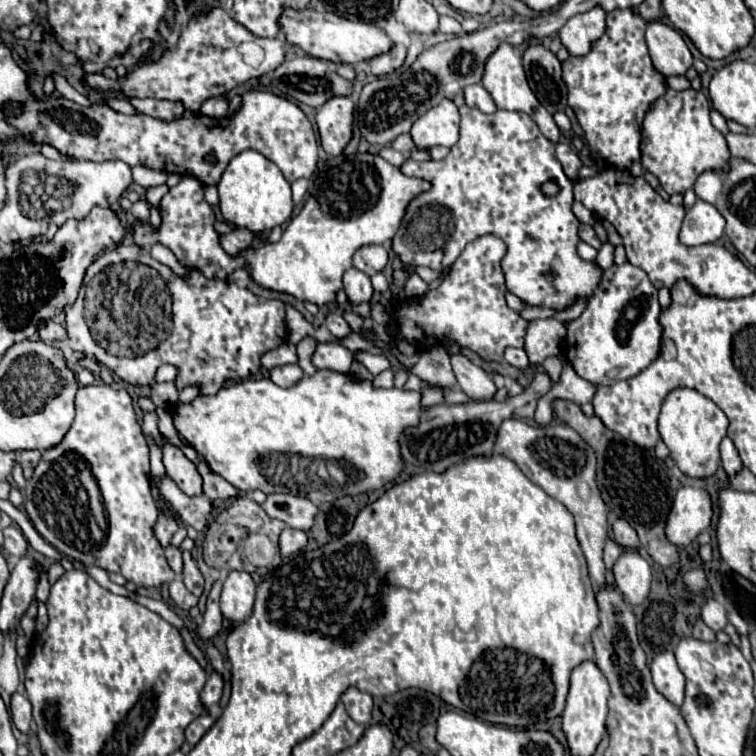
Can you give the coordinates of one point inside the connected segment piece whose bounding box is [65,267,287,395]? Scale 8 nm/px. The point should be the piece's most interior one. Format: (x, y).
(208, 346)

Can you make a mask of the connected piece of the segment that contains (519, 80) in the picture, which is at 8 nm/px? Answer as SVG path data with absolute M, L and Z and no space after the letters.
M501 43L493 53L491 53L491 59L487 59L485 63L485 73L483 73L483 87L489 91L489 95L493 97L495 105L499 109L509 109L509 111L525 111L529 113L535 123L539 125L541 133L551 141L551 143L559 143L559 127L555 125L553 117L547 113L547 109L535 99L533 91L529 89L529 83L527 83L527 77L525 77L525 71L523 71L523 63L521 63L521 57L515 53L515 49L509 45L509 43Z

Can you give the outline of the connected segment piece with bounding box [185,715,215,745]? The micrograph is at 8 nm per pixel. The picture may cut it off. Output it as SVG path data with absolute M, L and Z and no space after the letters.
M201 715L201 717L197 717L197 719L185 729L185 737L187 737L187 741L189 741L191 745L199 743L199 739L211 729L213 723L215 723L215 719L213 719L211 715Z

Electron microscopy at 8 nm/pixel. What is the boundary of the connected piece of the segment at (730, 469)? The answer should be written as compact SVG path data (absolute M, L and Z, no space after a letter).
M725 437L721 441L721 463L723 463L723 469L727 471L727 475L735 475L741 469L739 453L737 453L737 449L729 437Z

